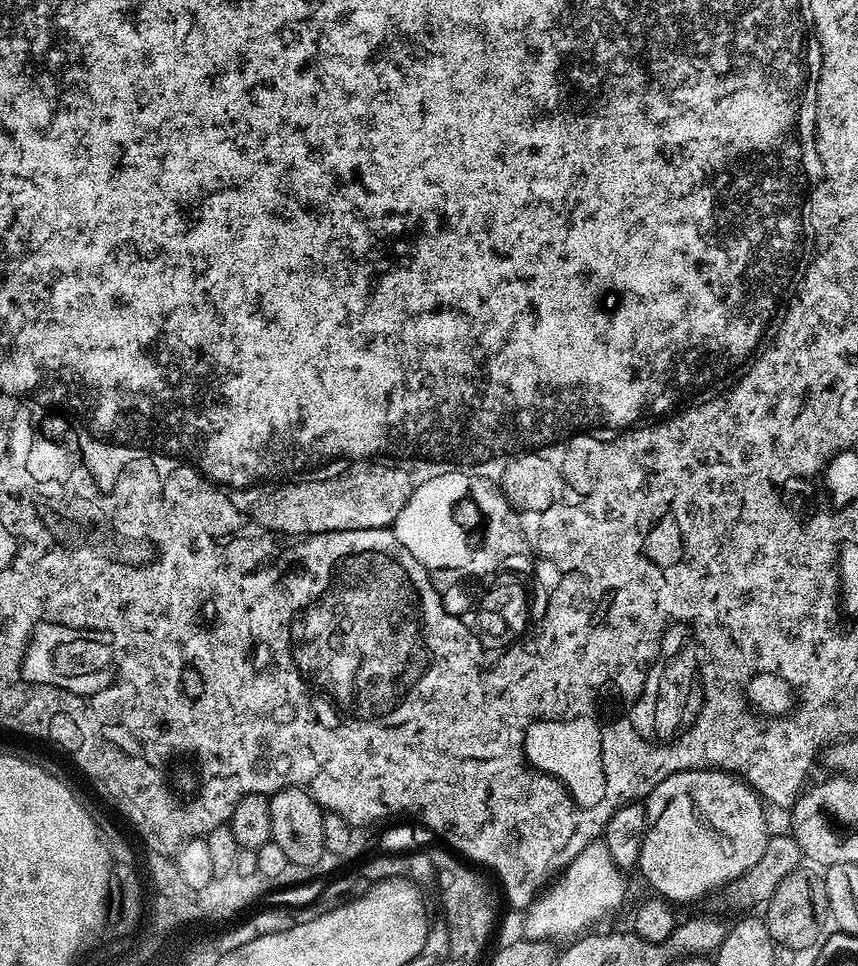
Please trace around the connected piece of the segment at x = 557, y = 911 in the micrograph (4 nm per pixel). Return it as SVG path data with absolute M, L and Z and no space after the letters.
M603 841L591 844L525 909L523 937L543 943L577 939L587 929L588 923L602 919L621 906L626 894L622 876L623 871L610 857L609 848Z

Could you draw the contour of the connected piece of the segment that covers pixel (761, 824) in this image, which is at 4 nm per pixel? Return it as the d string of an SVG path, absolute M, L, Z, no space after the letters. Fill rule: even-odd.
M692 768L688 772L670 774L646 797L648 829L640 847L638 872L648 879L653 893L673 905L700 900L715 888L727 889L739 876L744 876L766 850L770 835L768 820L764 817L765 801L760 793L739 775L714 768Z

